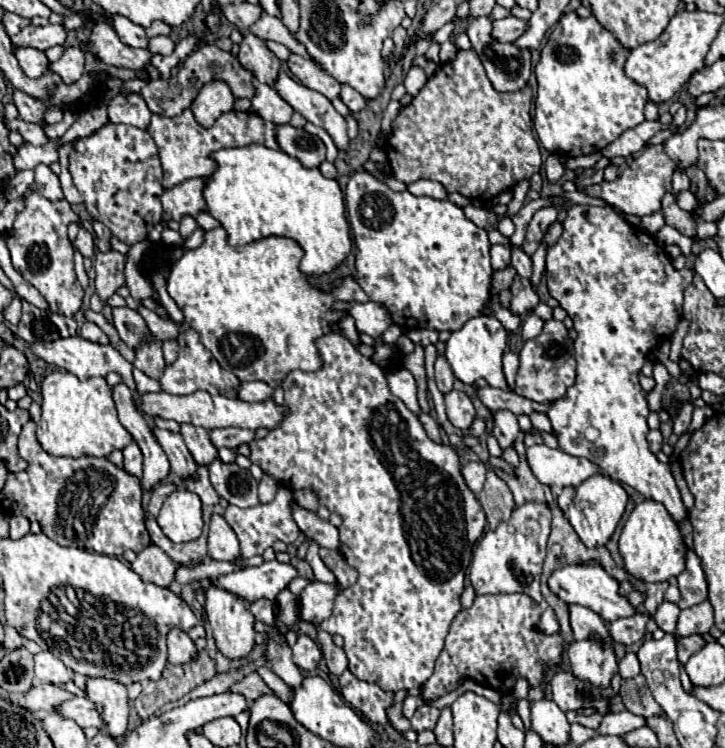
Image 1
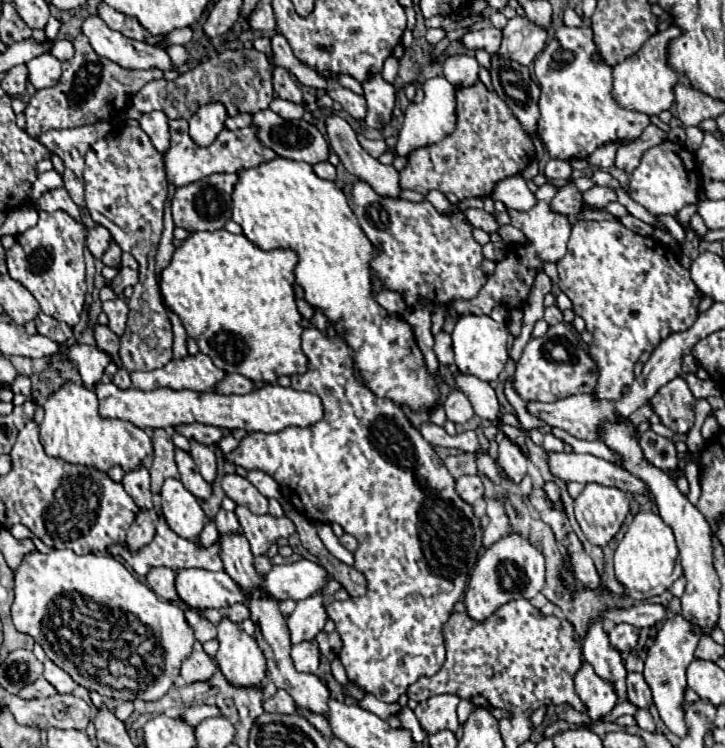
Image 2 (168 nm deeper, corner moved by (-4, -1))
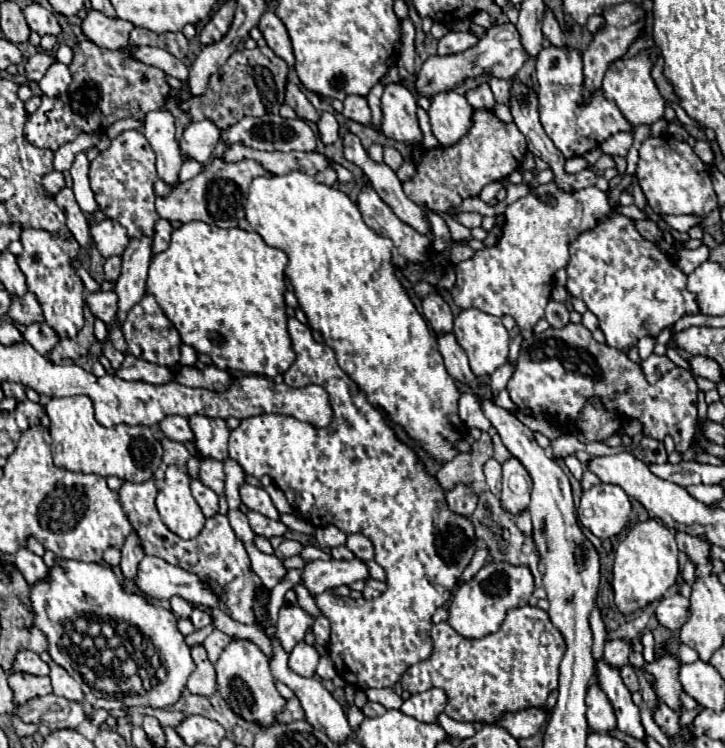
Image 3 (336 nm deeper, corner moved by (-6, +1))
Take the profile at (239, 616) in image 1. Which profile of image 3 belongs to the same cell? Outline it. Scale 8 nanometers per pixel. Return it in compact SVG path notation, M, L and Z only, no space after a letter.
M233 639L229 647L221 653L215 663L217 669L217 691L225 699L225 703L245 721L251 721L259 727L271 727L277 723L277 713L283 711L285 699L275 689L275 679L269 669L269 661L263 651L247 639Z

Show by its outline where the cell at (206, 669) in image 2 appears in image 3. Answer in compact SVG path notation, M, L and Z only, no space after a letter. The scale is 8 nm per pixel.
M197 645L191 649L191 657L195 661L195 671L189 675L187 681L187 689L193 695L203 695L203 697L211 697L217 691L217 683L215 683L215 667L211 665L211 661L207 659L207 653L203 649L203 645Z

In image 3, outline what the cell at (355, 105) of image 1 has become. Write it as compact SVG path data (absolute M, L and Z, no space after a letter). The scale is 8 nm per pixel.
M349 95L345 101L345 109L343 109L343 115L351 121L357 121L361 125L371 125L371 109L367 105L367 99L365 97L359 97L359 95Z

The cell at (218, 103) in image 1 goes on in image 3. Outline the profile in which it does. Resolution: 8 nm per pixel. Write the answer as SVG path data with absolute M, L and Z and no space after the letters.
M205 119L205 121L199 121L199 123L193 121L185 129L185 133L179 141L179 147L181 147L183 155L207 165L217 141L219 141L219 129L215 127L215 123Z

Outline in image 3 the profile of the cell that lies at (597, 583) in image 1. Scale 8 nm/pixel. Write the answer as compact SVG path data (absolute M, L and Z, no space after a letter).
M673 595L673 597L663 597L657 605L657 619L661 625L665 625L667 629L679 629L683 627L683 623L687 623L687 607L689 607L689 599L685 599L683 595Z

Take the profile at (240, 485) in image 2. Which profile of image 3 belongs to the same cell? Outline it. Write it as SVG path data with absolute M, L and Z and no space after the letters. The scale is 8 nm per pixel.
M243 485L241 487L241 499L243 503L251 509L257 511L269 519L279 519L279 511L275 509L271 497L267 495L267 491L263 487L253 487L253 485Z

